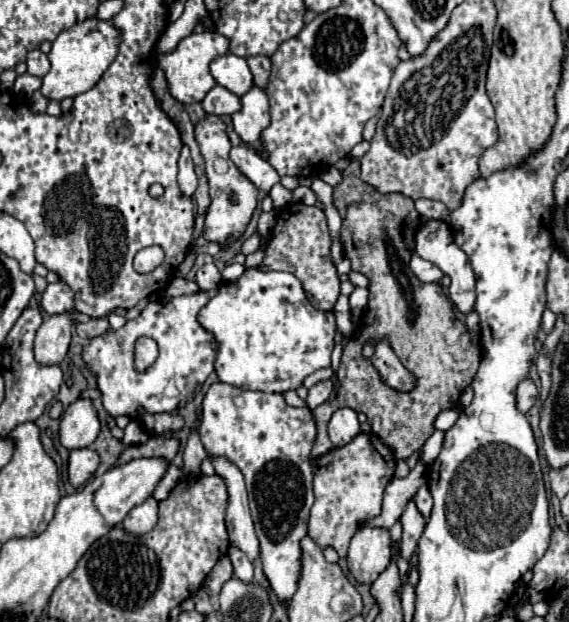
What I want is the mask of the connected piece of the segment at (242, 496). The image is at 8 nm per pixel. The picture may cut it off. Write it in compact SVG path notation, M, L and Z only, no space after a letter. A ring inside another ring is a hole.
M213 457L211 463L215 467L215 473L223 475L229 489L229 507L227 507L229 541L231 545L239 547L249 557L249 561L255 561L259 557L259 539L253 529L243 475L233 463L227 463L227 459Z

